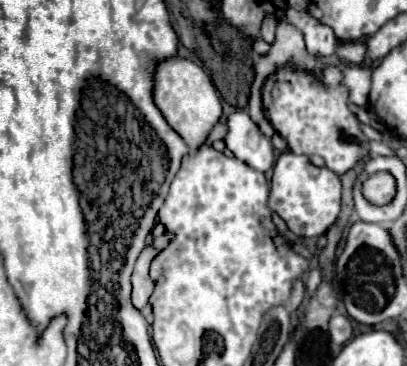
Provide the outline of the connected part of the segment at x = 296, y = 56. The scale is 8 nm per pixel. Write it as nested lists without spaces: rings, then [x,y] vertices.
[[[280,20],[278,24],[278,40],[274,40],[274,44],[270,46],[268,54],[260,56],[258,62],[254,62],[254,82],[252,82],[252,92],[250,92],[250,100],[248,100],[248,110],[250,110],[250,118],[254,122],[264,120],[264,112],[262,112],[262,100],[260,100],[260,88],[262,82],[268,74],[272,74],[278,66],[284,66],[288,62],[292,62],[302,68],[302,70],[310,70],[314,74],[322,74],[322,66],[324,62],[318,56],[312,56],[306,46],[304,46],[304,36],[302,32]]]

